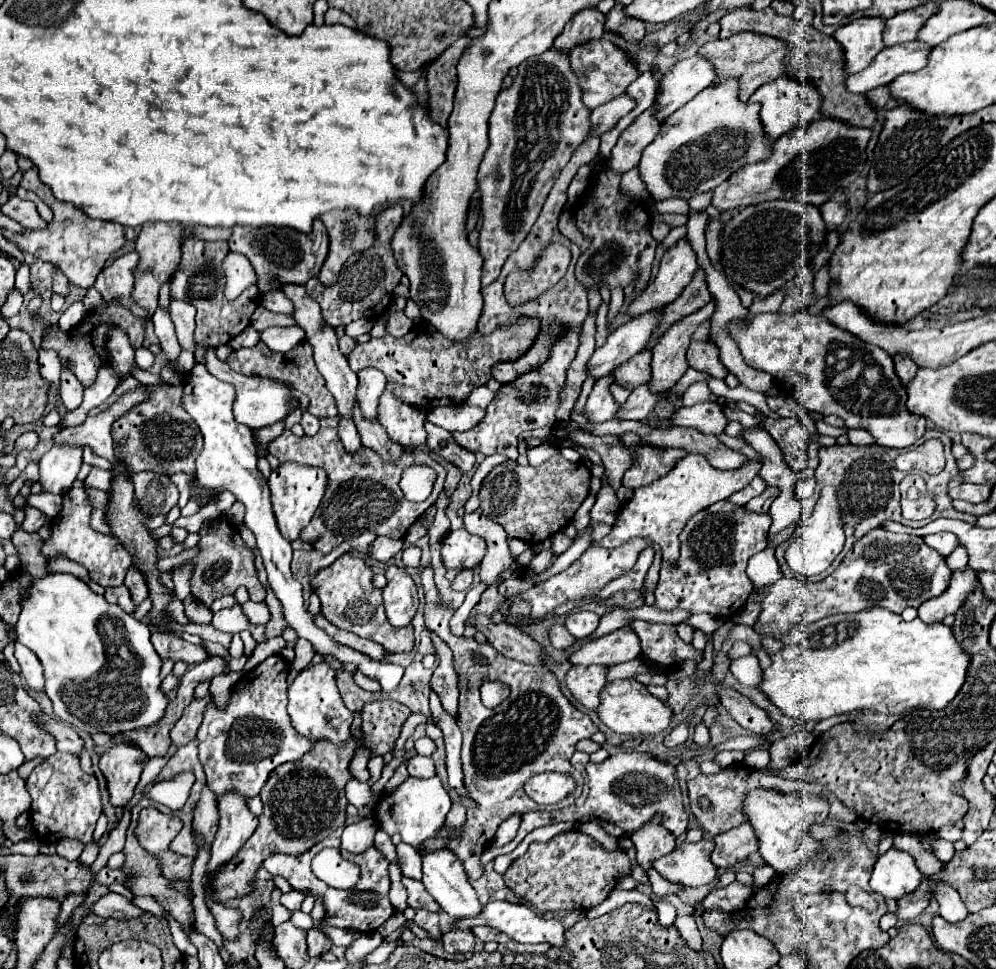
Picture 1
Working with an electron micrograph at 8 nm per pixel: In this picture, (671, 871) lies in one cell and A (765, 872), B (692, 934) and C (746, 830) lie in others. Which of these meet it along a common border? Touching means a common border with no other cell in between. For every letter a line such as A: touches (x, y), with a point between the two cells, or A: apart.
A: apart
B: apart
C: touches (711, 855)

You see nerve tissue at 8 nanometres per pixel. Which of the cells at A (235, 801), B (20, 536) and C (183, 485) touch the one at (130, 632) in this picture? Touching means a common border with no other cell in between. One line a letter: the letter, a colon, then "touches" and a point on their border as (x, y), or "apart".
A: apart
B: touches (41, 576)
C: apart

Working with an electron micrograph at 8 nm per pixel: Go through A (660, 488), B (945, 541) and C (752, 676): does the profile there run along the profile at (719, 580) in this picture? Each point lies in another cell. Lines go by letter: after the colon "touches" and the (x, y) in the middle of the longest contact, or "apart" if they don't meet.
A: touches (684, 526)
B: apart
C: apart

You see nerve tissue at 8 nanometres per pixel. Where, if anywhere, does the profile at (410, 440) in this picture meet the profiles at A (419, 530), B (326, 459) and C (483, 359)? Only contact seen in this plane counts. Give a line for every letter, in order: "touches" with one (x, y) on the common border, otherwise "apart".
A: apart
B: touches (413, 450)
C: touches (405, 401)

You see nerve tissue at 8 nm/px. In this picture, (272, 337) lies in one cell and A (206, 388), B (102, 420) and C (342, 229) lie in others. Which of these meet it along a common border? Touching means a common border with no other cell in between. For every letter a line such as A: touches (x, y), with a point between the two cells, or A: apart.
A: apart
B: apart
C: apart

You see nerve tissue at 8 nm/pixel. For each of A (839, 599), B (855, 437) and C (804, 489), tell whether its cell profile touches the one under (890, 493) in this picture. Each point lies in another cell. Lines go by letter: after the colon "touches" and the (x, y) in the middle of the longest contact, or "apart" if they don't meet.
A: touches (864, 535)
B: touches (861, 444)
C: touches (815, 484)

